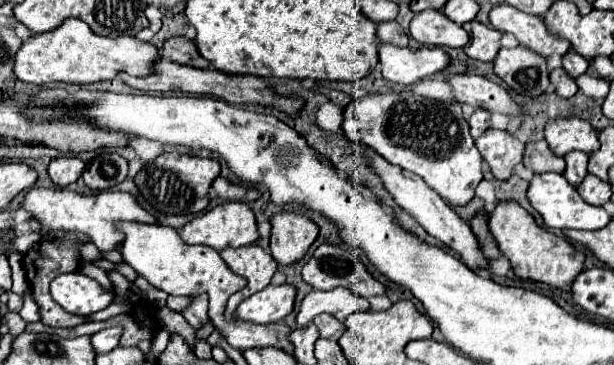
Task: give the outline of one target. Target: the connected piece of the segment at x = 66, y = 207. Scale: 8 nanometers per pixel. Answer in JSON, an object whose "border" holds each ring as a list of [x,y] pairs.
{"border":[[[32,187],[24,195],[22,209],[26,209],[40,223],[40,229],[44,233],[54,233],[54,231],[84,233],[102,251],[116,249],[122,243],[122,233],[114,227],[114,221],[156,223],[156,219],[148,211],[144,211],[130,193],[124,191],[96,191],[96,195],[78,195],[68,189],[60,191],[60,189]]]}

